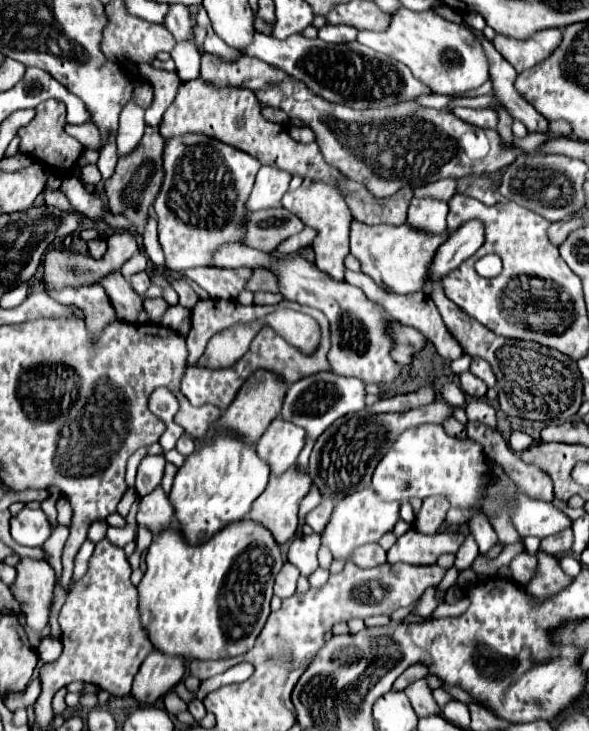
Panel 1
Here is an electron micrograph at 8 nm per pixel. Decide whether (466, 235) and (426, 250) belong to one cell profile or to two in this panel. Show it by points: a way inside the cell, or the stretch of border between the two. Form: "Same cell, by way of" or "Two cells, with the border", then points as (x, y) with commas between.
Two cells, with the border (429, 283), (431, 279), (431, 266), (435, 260), (436, 251), (439, 251), (439, 248), (447, 242), (452, 231)

